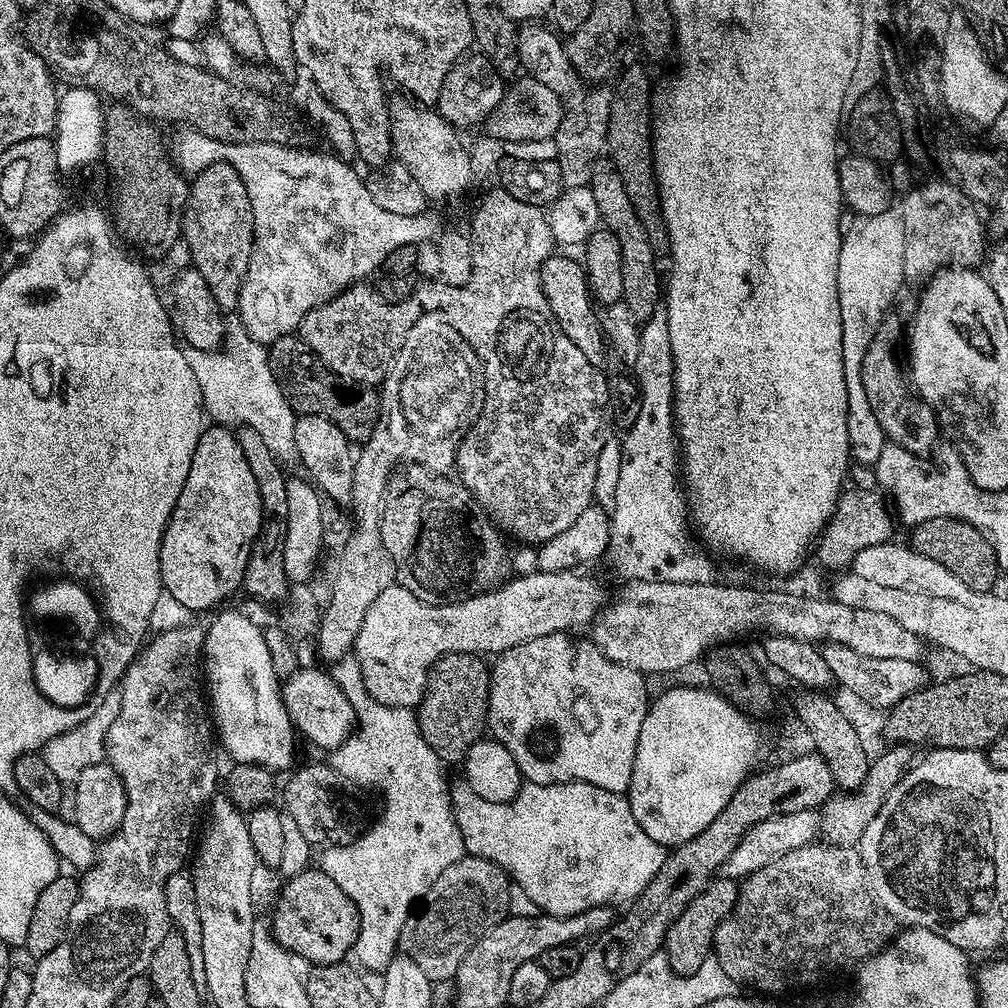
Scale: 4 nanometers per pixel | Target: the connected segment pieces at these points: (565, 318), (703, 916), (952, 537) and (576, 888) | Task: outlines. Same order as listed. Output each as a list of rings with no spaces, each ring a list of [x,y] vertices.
[[[559,254],[549,256],[548,261],[540,267],[540,285],[546,294],[546,302],[550,302],[550,310],[558,326],[562,326],[562,334],[566,334],[566,338],[570,338],[570,342],[574,342],[574,346],[586,354],[586,362],[603,369],[604,352],[606,356],[604,330],[597,305],[588,291],[588,277],[583,263],[579,259],[571,260]]]
[[[713,879],[711,884],[701,890],[698,898],[694,898],[694,902],[690,902],[686,906],[686,910],[682,910],[682,914],[678,914],[674,926],[670,926],[670,930],[666,934],[662,949],[675,972],[689,976],[694,974],[694,970],[698,970],[698,966],[702,966],[702,962],[706,962],[706,958],[712,952],[714,934],[720,923],[732,915],[739,893],[740,884],[735,879]]]
[[[936,518],[915,525],[911,529],[912,540],[910,547],[918,554],[924,554],[926,558],[932,558],[934,562],[942,562],[950,574],[954,574],[970,590],[991,593],[996,584],[998,569],[996,555],[987,537],[973,526],[958,520],[946,520]]]
[[[571,780],[565,784],[529,784],[524,782],[521,783],[518,794],[513,800],[499,804],[498,802],[486,802],[486,798],[478,798],[478,794],[474,794],[474,790],[470,790],[470,786],[466,782],[459,783],[454,786],[451,785],[450,803],[452,817],[455,818],[458,830],[462,834],[465,853],[478,858],[486,858],[503,868],[508,873],[511,883],[517,888],[526,890],[526,895],[534,901],[534,906],[540,908],[541,913],[568,916],[581,914],[584,910],[590,910],[591,907],[627,905],[636,897],[641,896],[646,890],[646,886],[650,886],[654,874],[658,874],[658,870],[662,870],[662,862],[666,855],[665,845],[654,842],[654,838],[650,838],[650,834],[646,834],[646,830],[642,830],[642,826],[638,826],[638,822],[628,805],[627,795],[602,790],[598,786],[590,786],[586,782],[578,782],[577,780]]]

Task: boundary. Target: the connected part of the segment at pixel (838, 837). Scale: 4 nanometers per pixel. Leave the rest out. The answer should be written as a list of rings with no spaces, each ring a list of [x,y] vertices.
[[[889,747],[889,752],[884,752],[880,757],[873,759],[868,765],[868,773],[865,781],[859,790],[849,794],[834,794],[823,806],[822,809],[822,832],[827,843],[836,844],[839,848],[856,848],[859,845],[862,834],[870,822],[882,810],[890,790],[898,786],[898,782],[903,780],[910,767],[910,759],[903,747]]]

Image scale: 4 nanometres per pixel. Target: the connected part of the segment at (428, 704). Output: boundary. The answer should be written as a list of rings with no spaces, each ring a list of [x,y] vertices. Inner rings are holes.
[[[451,652],[446,654],[440,661],[432,667],[428,674],[428,688],[424,692],[424,699],[418,705],[418,719],[420,722],[420,733],[422,738],[426,738],[426,742],[430,746],[430,750],[434,750],[434,754],[438,754],[438,758],[445,764],[459,765],[464,757],[468,755],[470,746],[474,746],[485,735],[486,725],[488,722],[488,685],[490,683],[490,668],[486,663],[484,665],[485,657],[474,652]]]

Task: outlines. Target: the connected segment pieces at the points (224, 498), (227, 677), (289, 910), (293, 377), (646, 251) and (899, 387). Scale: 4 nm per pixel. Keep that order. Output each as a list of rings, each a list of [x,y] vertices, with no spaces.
[[[208,426],[204,433],[198,438],[198,446],[194,450],[194,458],[190,462],[190,474],[186,474],[186,482],[182,486],[182,494],[178,494],[178,502],[168,519],[168,525],[164,531],[164,537],[160,543],[160,582],[165,593],[172,595],[176,604],[189,608],[192,612],[204,612],[215,604],[223,602],[227,596],[232,596],[241,591],[244,575],[246,574],[246,562],[250,558],[250,550],[258,538],[261,527],[264,523],[264,511],[262,510],[262,498],[258,494],[258,482],[254,482],[254,473],[246,463],[246,454],[242,454],[242,446],[238,442],[236,432],[228,426]]]
[[[236,610],[220,613],[205,631],[202,674],[213,727],[231,759],[273,770],[286,767],[296,739],[294,722],[284,705],[263,629]]]
[[[305,870],[283,881],[284,889],[276,900],[276,909],[272,912],[270,931],[273,940],[277,940],[293,957],[301,956],[309,960],[309,965],[336,964],[353,951],[360,929],[360,915],[342,894],[338,882],[319,870]]]
[[[299,338],[276,340],[268,348],[268,365],[292,411],[301,417],[311,416],[313,413],[326,417],[338,430],[342,430],[348,441],[363,442],[370,439],[380,420],[377,389],[372,386],[357,386],[343,380],[325,364],[311,359],[304,360],[304,356],[306,357],[304,341]]]
[[[601,158],[592,163],[590,187],[594,202],[598,202],[603,227],[609,228],[618,238],[618,246],[622,246],[622,290],[626,306],[630,306],[630,314],[634,314],[636,320],[646,321],[652,317],[662,298],[662,276],[656,273],[656,252],[648,241],[651,240],[649,233],[640,224],[634,202],[630,202],[626,186],[622,186],[622,178],[611,159]]]
[[[885,319],[880,325],[866,350],[866,358],[862,358],[862,390],[866,390],[866,402],[870,402],[870,410],[874,418],[878,418],[885,437],[891,443],[902,445],[908,452],[921,454],[935,446],[942,428],[935,413],[910,395],[905,371],[903,374],[896,361],[896,339],[900,336],[900,324],[892,319]]]

